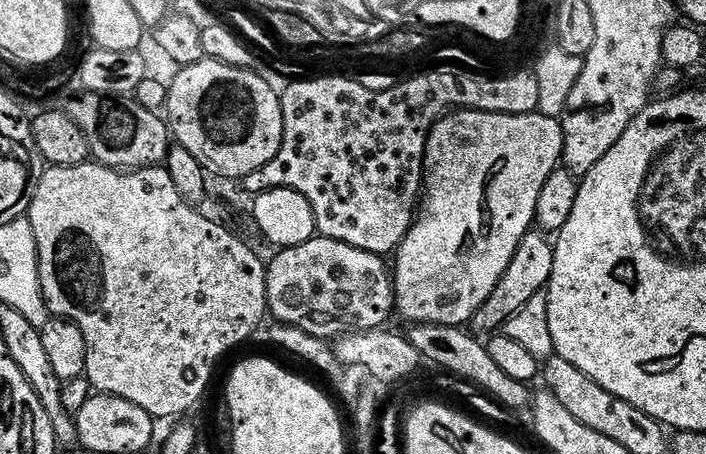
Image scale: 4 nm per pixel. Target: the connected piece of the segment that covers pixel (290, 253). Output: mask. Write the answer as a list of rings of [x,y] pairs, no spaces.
[[[317,235],[304,244],[285,247],[277,251],[273,260],[267,261],[268,269],[268,312],[276,315],[278,319],[285,320],[288,326],[306,326],[315,320],[338,320],[342,312],[352,316],[360,316],[361,325],[369,329],[379,329],[383,320],[389,315],[384,304],[392,308],[384,296],[388,296],[388,287],[393,285],[390,279],[389,265],[380,268],[385,260],[383,255],[360,250],[341,240],[331,240],[328,236]]]

